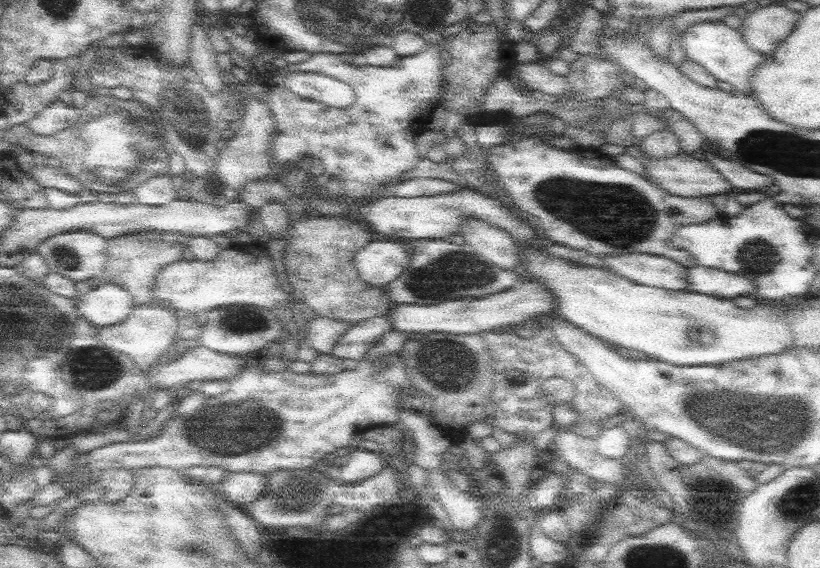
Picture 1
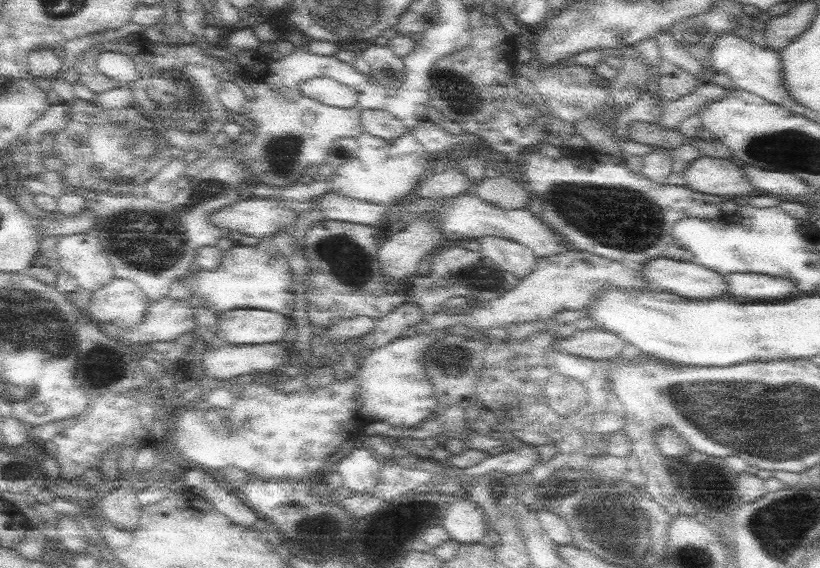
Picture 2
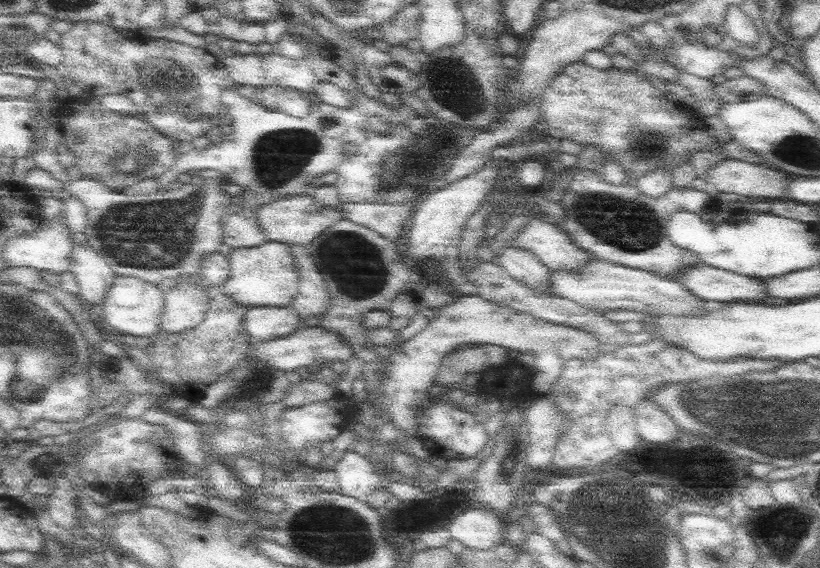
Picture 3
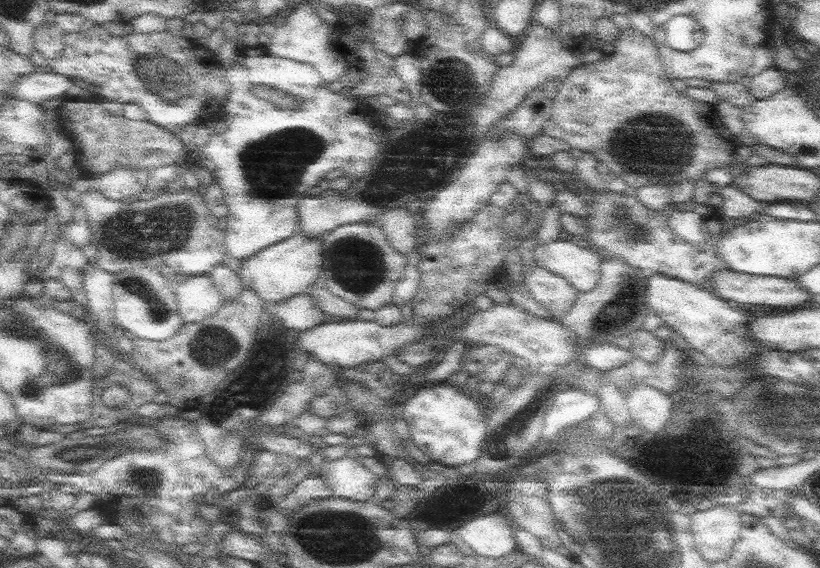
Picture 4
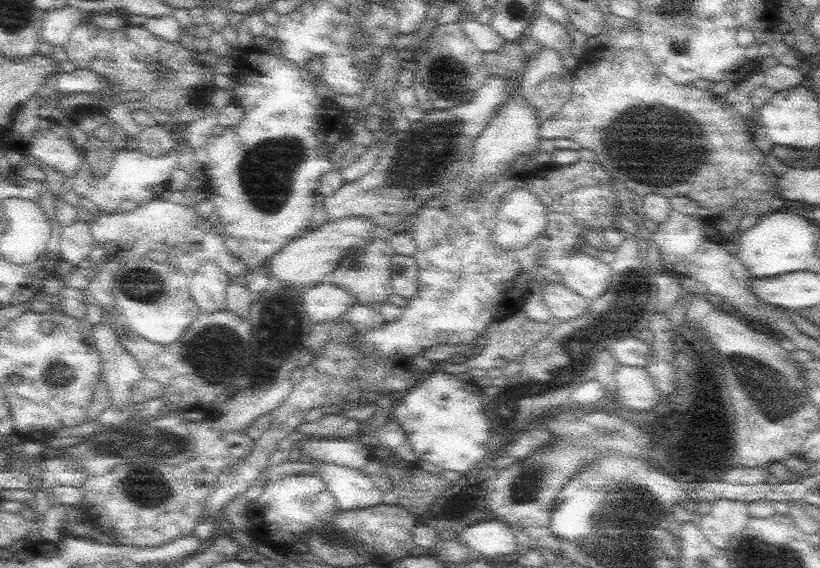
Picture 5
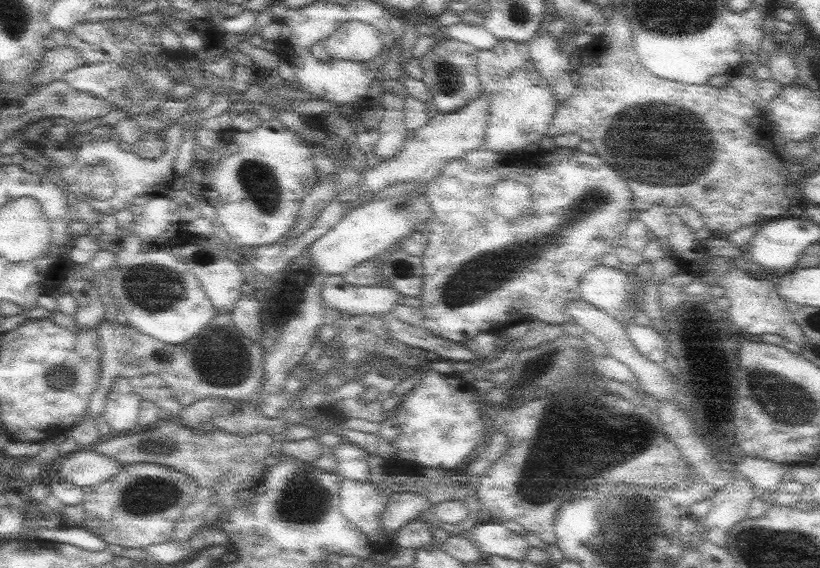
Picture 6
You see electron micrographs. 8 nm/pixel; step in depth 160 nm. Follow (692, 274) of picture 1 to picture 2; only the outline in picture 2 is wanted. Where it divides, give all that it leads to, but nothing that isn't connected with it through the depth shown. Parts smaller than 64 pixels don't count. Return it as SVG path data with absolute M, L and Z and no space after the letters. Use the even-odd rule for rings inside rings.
M732 273L726 274L725 277L730 294L754 300L782 300L788 298L797 288L797 282L791 278L756 273Z

